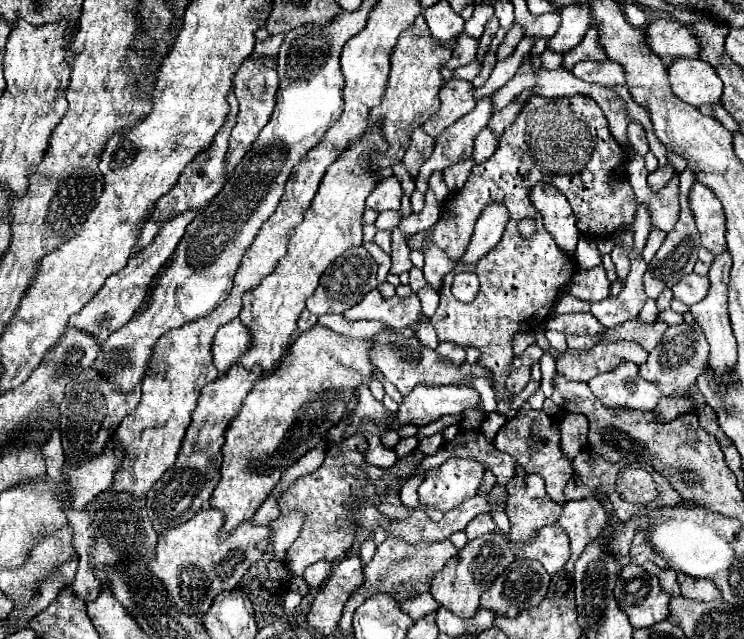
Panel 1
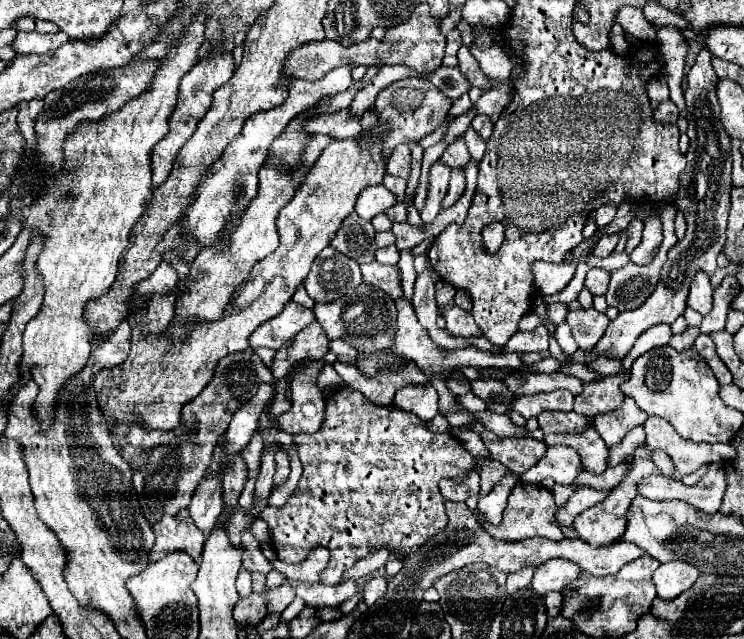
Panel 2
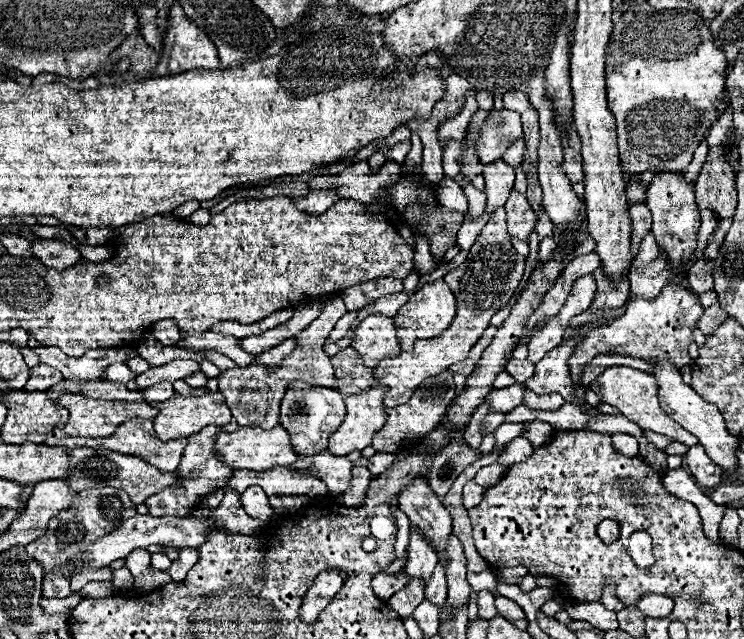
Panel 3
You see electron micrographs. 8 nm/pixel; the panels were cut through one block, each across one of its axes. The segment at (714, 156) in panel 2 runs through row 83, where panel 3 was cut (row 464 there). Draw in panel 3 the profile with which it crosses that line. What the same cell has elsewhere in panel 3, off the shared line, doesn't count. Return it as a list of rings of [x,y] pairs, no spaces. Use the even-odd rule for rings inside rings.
[[[698,444],[692,446],[686,454],[686,466],[690,470],[690,474],[694,476],[694,480],[700,486],[706,488],[714,488],[716,484],[722,482],[722,468],[716,466],[704,452],[704,448],[700,448]]]

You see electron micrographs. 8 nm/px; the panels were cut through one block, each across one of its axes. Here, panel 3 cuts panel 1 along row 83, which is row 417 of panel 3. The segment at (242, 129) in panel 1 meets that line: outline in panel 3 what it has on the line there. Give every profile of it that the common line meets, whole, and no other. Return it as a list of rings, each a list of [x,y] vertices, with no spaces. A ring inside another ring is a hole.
[[[340,298],[328,300],[326,306],[322,308],[322,314],[306,330],[302,330],[296,336],[296,350],[292,352],[292,356],[284,358],[280,362],[280,366],[276,366],[276,368],[262,368],[262,366],[252,364],[246,368],[234,367],[228,372],[220,373],[218,390],[224,394],[226,404],[230,406],[230,412],[240,426],[258,426],[264,430],[278,426],[280,402],[282,402],[288,386],[296,380],[306,382],[310,386],[334,388],[334,368],[330,366],[330,358],[324,354],[322,346],[324,346],[328,334],[334,330],[334,324],[338,322],[338,318],[344,312],[346,312],[344,300],[340,300]]]

